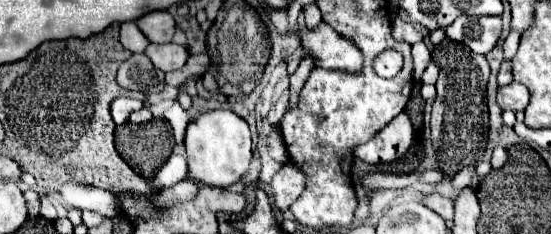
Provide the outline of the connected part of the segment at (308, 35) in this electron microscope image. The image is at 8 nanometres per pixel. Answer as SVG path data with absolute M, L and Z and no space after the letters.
M324 21L314 31L302 31L302 47L316 59L316 67L340 69L352 75L362 71L362 51L354 45L354 41L342 37Z

